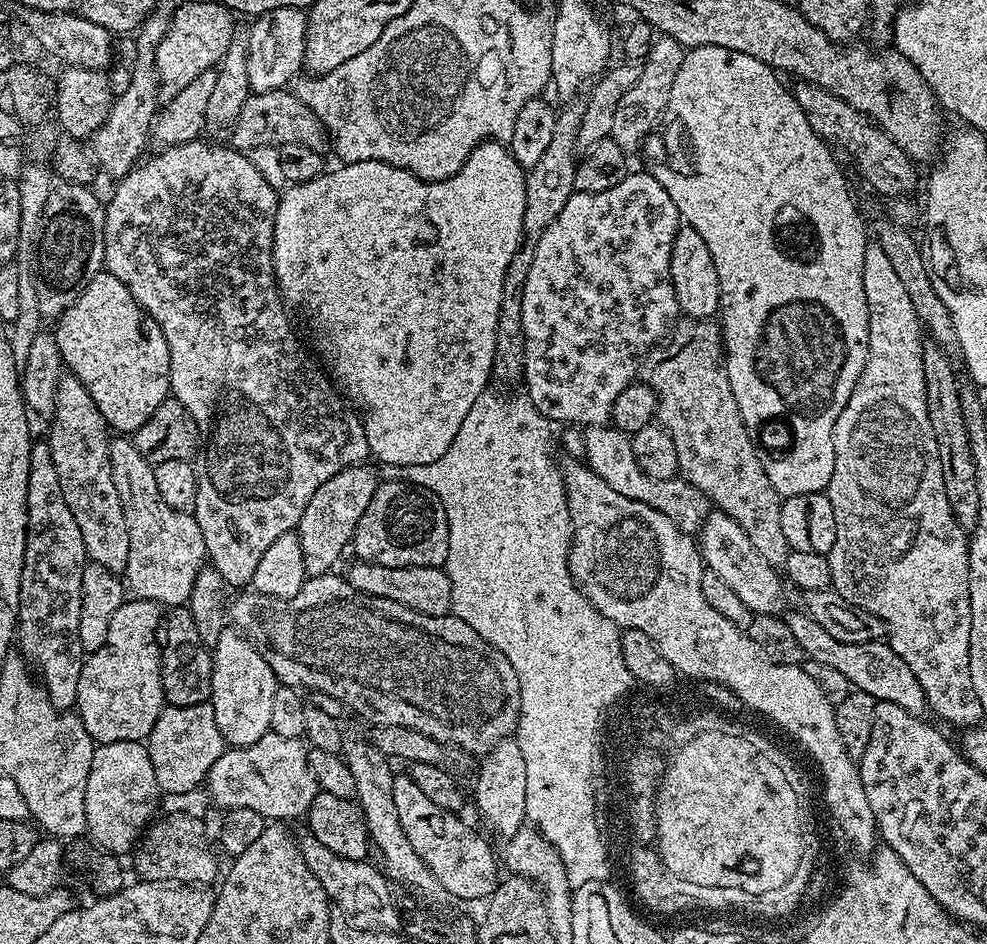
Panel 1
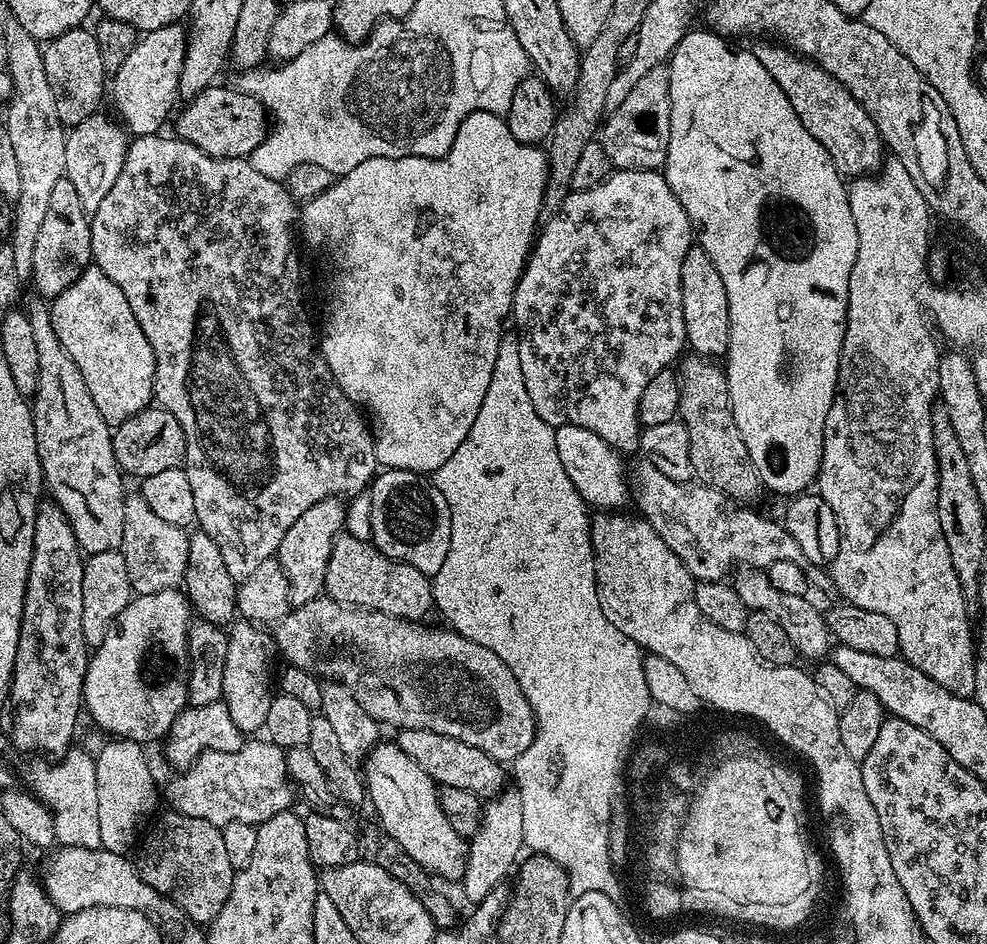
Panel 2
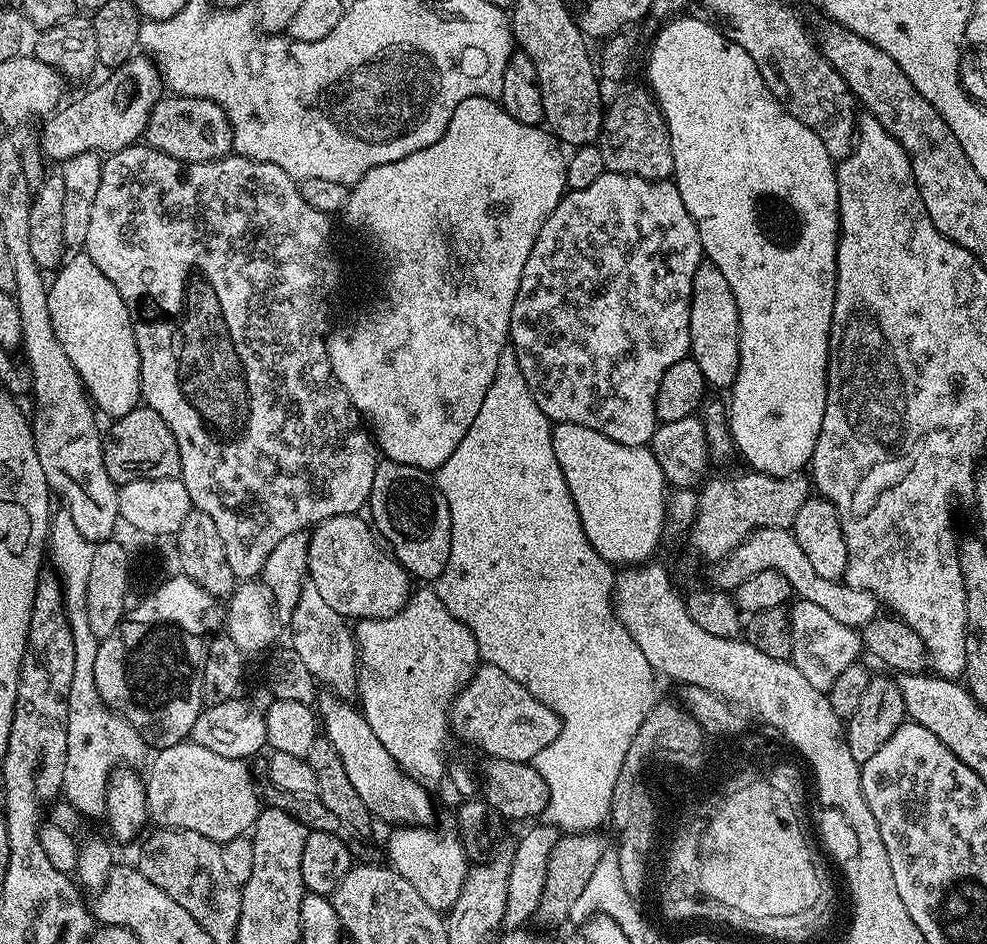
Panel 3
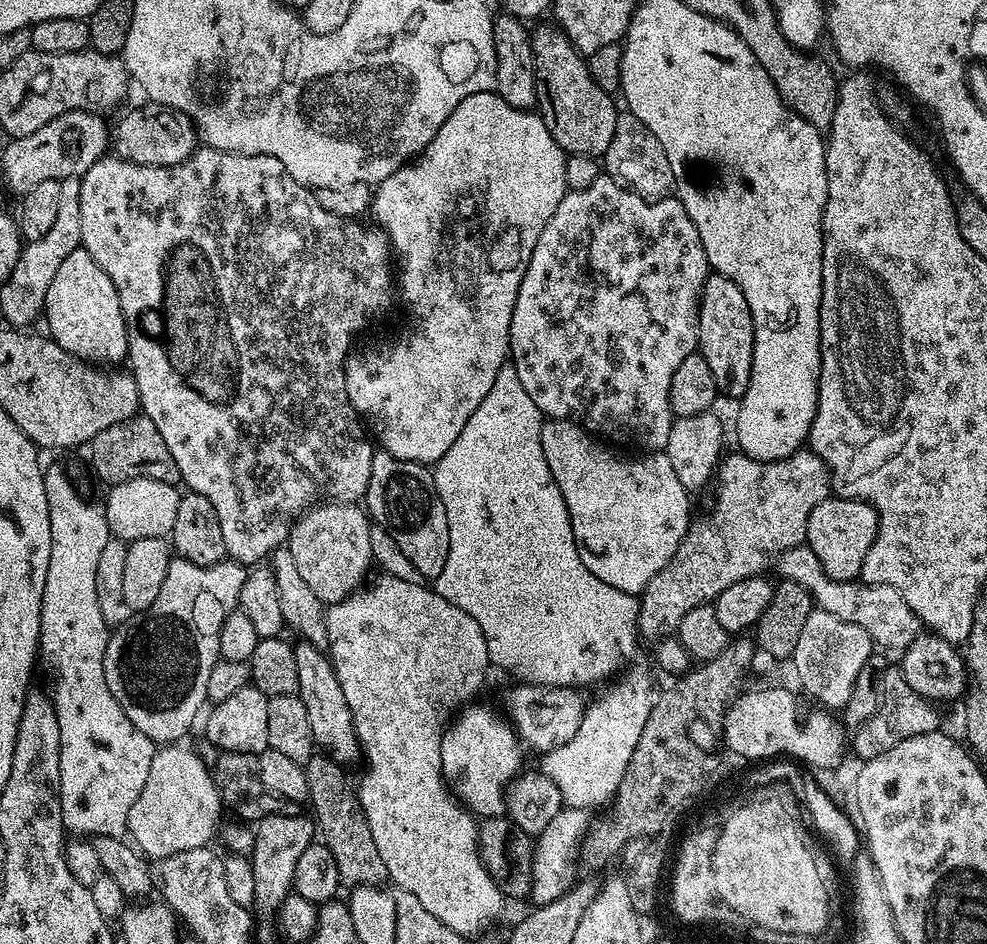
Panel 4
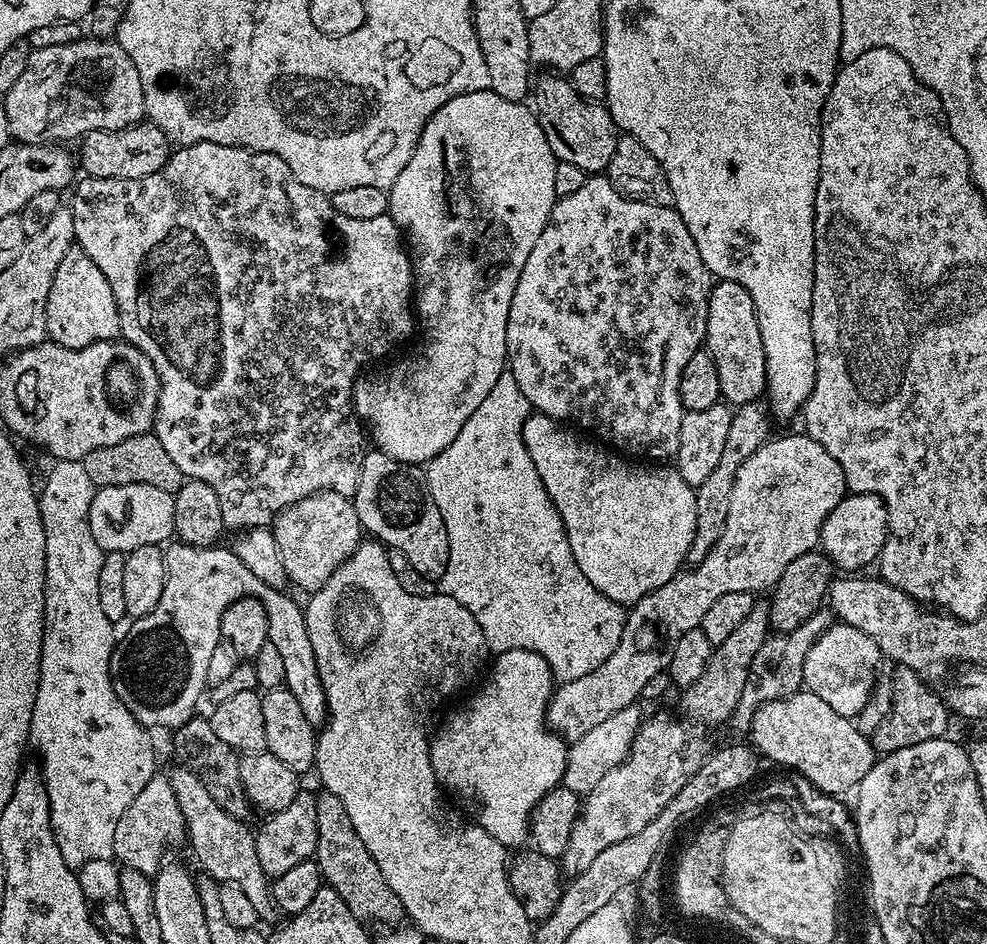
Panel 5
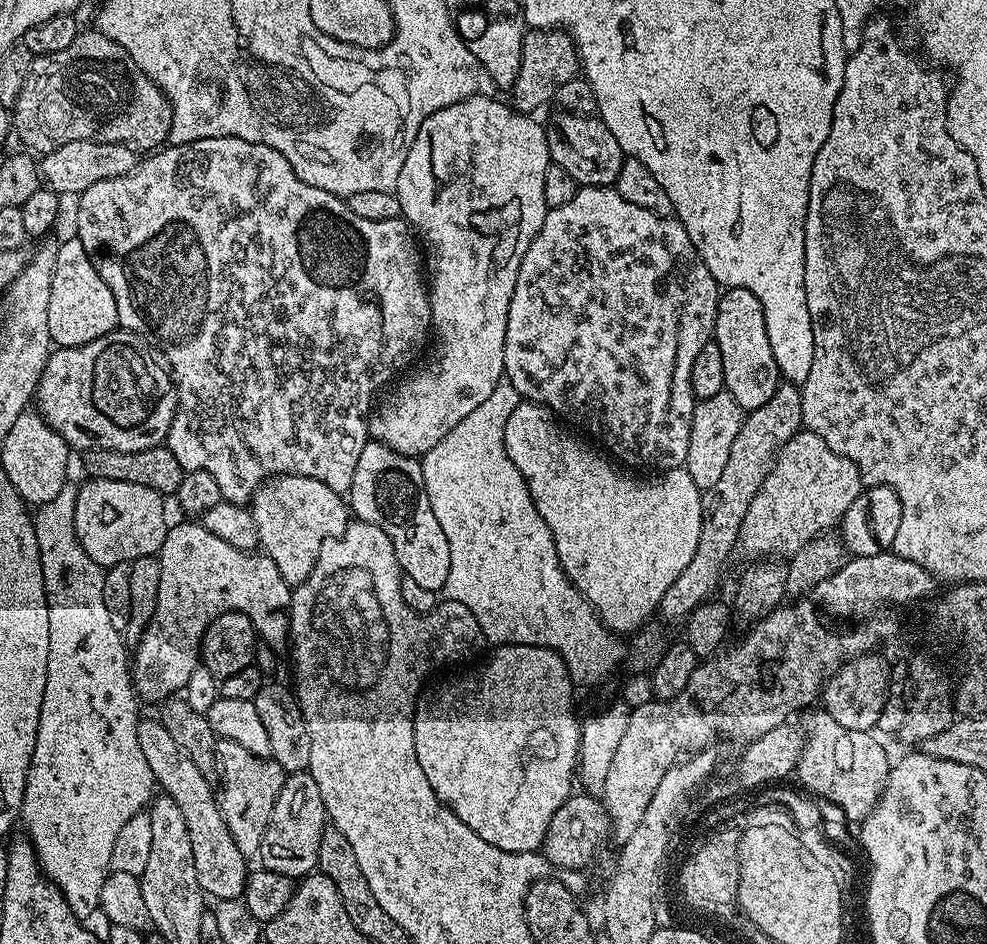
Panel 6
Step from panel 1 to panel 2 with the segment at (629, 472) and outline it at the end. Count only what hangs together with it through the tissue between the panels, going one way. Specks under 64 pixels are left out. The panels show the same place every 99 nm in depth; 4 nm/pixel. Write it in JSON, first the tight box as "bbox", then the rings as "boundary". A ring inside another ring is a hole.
{"bbox":[630,458,805,582],"boundary":[[[640,458],[637,461],[636,469],[630,472],[630,488],[634,493],[634,504],[636,500],[640,507],[639,515],[648,521],[666,546],[674,550],[698,582],[724,580],[728,571],[731,573],[747,561],[744,560],[747,556],[752,559],[749,560],[751,567],[761,570],[774,566],[774,562],[805,563],[798,542],[790,538],[779,519],[767,520],[759,516],[752,506],[741,506],[714,486],[701,484],[695,479],[674,482],[674,478],[666,478],[666,474],[650,466],[648,460]]]}

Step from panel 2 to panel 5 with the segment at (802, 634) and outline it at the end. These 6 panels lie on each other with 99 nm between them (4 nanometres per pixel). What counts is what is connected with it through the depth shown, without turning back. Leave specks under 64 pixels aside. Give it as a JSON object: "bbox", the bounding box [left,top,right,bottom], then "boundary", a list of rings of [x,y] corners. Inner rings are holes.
{"bbox":[802,623,881,718],"boundary":[[[829,623],[828,628],[806,654],[806,662],[802,666],[803,687],[818,694],[818,698],[822,698],[822,702],[826,702],[830,710],[854,718],[858,710],[866,706],[866,698],[870,698],[870,690],[874,686],[881,659],[874,638],[862,634],[862,630],[854,630],[854,626],[849,624]]]}

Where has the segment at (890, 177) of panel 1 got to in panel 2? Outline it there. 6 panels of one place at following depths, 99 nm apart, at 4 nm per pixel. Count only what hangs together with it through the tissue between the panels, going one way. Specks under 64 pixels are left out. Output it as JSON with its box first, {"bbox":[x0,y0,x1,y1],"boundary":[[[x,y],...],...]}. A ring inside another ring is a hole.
{"bbox":[754,38,886,178],"boundary":[[[764,38],[755,45],[754,51],[758,62],[782,86],[782,94],[794,106],[794,114],[798,114],[798,122],[810,130],[810,134],[817,140],[818,146],[830,154],[834,166],[845,178],[867,176],[879,169],[886,156],[886,145],[878,134],[878,126],[870,122],[870,114],[858,106],[858,102],[826,70],[822,70],[811,60],[796,55],[791,48],[771,39]]]}

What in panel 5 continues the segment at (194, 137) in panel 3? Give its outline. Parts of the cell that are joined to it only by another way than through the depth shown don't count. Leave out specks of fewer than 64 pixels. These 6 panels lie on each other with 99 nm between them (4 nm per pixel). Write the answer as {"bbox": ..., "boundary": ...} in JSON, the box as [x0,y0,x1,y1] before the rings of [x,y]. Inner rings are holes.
{"bbox":[78,122,170,178],"boundary":[[[141,122],[139,124],[127,124],[118,130],[94,130],[87,132],[79,141],[80,156],[78,152],[78,164],[84,176],[97,176],[98,178],[146,178],[146,174],[154,174],[154,170],[162,170],[162,166],[167,162],[170,155],[170,141],[168,135],[151,122]]]}

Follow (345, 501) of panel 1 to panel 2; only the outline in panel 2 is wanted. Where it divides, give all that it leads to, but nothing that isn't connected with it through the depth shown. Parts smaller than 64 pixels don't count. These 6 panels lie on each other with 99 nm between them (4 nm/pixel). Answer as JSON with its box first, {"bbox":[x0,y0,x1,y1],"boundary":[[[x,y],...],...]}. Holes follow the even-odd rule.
{"bbox":[275,496,345,606],"boundary":[[[327,496],[325,500],[314,502],[290,530],[286,530],[286,538],[278,546],[275,559],[280,561],[282,570],[290,584],[289,601],[293,605],[303,606],[317,599],[324,592],[326,566],[330,562],[330,550],[334,546],[336,537],[345,531],[344,504],[338,496]]]}

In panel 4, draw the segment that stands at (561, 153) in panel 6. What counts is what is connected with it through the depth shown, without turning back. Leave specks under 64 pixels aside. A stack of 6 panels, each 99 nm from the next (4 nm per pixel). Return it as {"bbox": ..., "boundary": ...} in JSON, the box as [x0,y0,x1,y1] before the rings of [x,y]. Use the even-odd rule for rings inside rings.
{"bbox":[531,24,618,157],"boundary":[[[549,24],[531,33],[538,114],[546,122],[546,130],[550,130],[554,142],[558,142],[568,156],[603,157],[610,138],[614,138],[618,115],[613,93],[599,88],[591,77],[587,59],[568,40],[566,33]]]}

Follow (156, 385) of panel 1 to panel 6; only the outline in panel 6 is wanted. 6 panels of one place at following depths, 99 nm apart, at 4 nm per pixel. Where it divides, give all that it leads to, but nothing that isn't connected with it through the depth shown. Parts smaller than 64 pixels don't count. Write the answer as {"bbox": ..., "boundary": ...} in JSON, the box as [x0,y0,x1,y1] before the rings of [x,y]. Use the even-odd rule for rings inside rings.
{"bbox":[46,238,118,348],"boundary":[[[75,238],[61,239],[58,243],[54,283],[50,286],[50,311],[46,319],[50,321],[53,345],[62,348],[81,348],[86,342],[94,342],[94,338],[117,331],[118,306],[114,302],[114,294],[110,294],[110,286],[102,282],[102,274],[94,270],[94,262],[90,262],[86,246]]]}

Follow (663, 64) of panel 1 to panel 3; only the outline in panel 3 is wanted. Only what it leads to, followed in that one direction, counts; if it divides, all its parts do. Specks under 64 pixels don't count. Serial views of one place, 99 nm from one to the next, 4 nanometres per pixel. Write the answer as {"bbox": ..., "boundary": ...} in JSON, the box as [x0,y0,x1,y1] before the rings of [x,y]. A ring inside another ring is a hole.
{"bbox":[598,91,674,181],"boundary":[[[651,91],[628,92],[607,105],[604,127],[598,141],[602,162],[609,172],[621,172],[643,180],[667,181],[674,173],[674,154],[670,146],[668,124]]]}

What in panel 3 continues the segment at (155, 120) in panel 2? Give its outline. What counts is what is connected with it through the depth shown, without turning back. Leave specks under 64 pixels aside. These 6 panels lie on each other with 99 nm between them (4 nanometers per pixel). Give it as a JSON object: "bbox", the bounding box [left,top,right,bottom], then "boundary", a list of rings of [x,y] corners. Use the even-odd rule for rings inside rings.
{"bbox":[38,54,162,162],"boundary":[[[136,54],[120,68],[111,69],[106,76],[97,88],[90,89],[77,100],[69,99],[43,121],[38,147],[49,161],[63,162],[83,152],[111,154],[128,148],[143,137],[152,111],[162,99],[160,69],[147,55]]]}

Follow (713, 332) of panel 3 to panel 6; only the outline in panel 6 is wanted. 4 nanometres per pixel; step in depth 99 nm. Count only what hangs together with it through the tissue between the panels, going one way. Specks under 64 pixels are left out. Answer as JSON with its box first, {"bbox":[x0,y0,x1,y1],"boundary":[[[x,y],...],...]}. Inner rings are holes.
{"bbox":[714,288,782,413],"boundary":[[[729,288],[721,291],[716,311],[714,343],[718,346],[718,350],[722,350],[722,366],[726,373],[724,391],[732,395],[734,402],[738,402],[738,406],[742,406],[745,413],[758,410],[758,406],[770,402],[774,390],[778,390],[778,386],[782,383],[782,377],[778,370],[778,362],[774,362],[774,350],[770,350],[770,337],[766,335],[766,318],[762,314],[762,302],[758,302],[758,298],[750,294],[750,290]]]}

